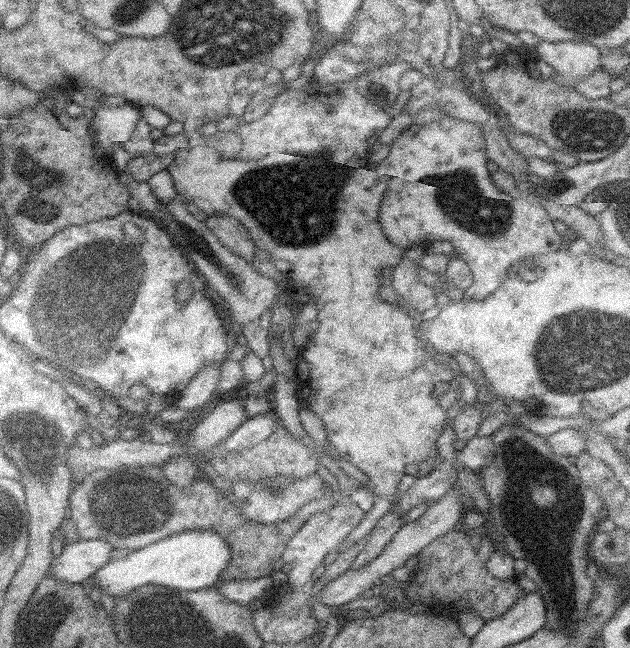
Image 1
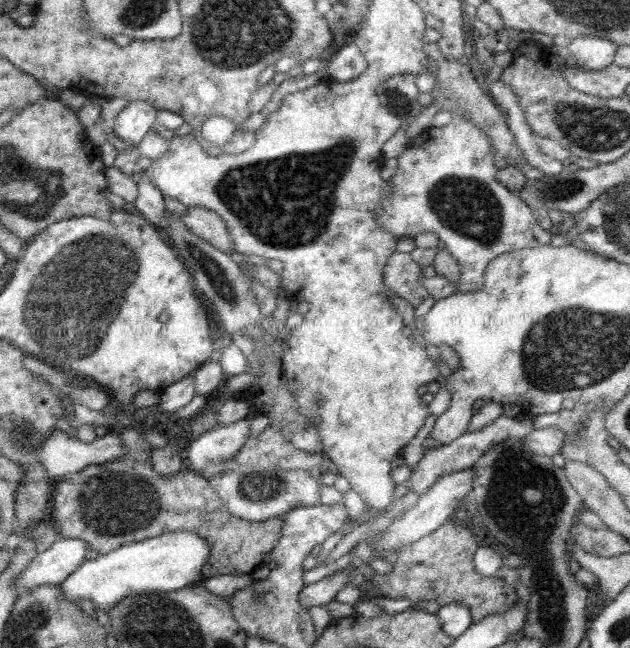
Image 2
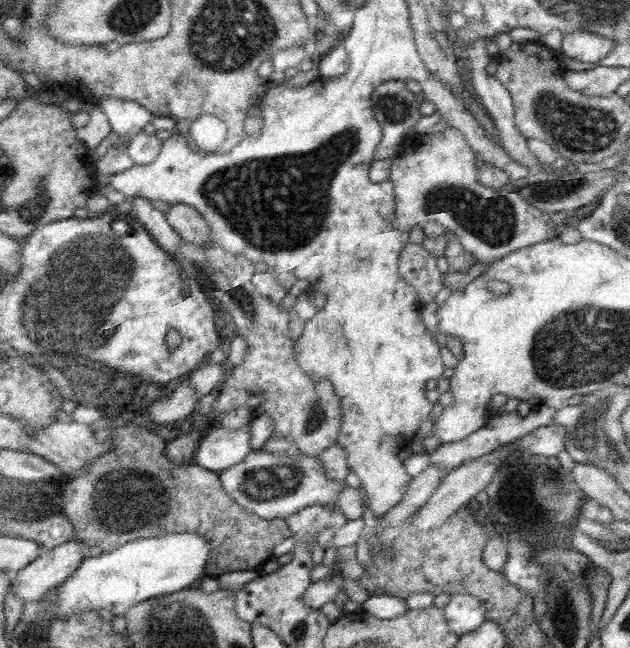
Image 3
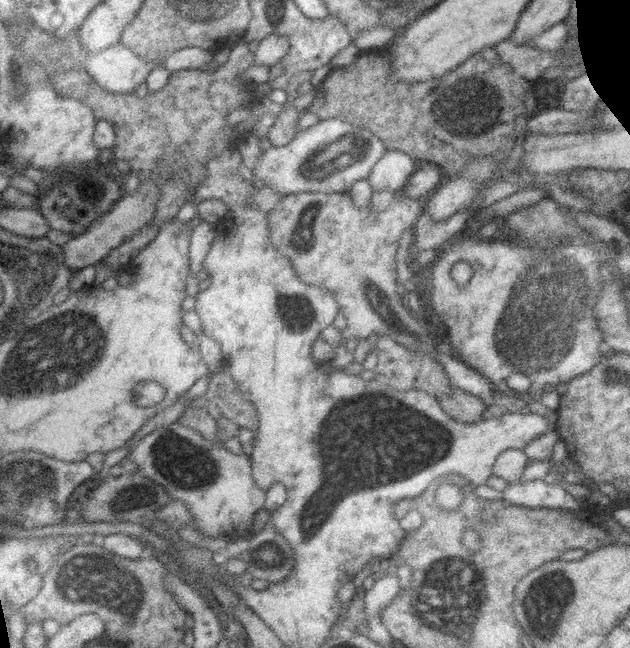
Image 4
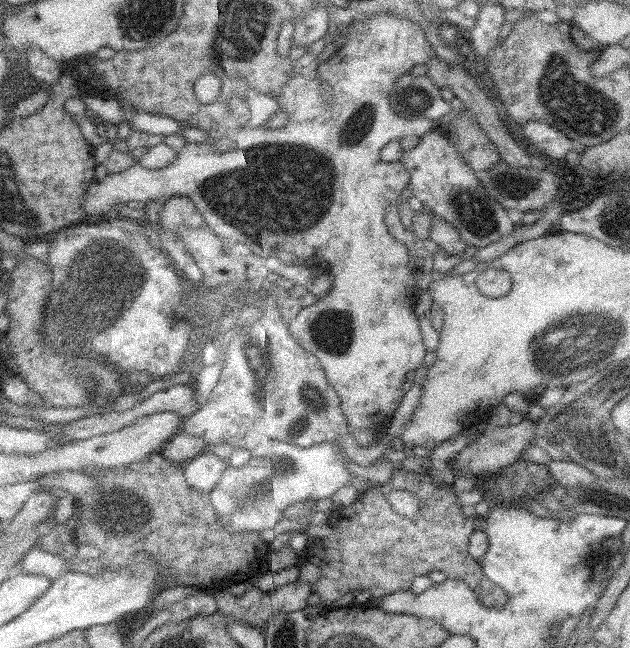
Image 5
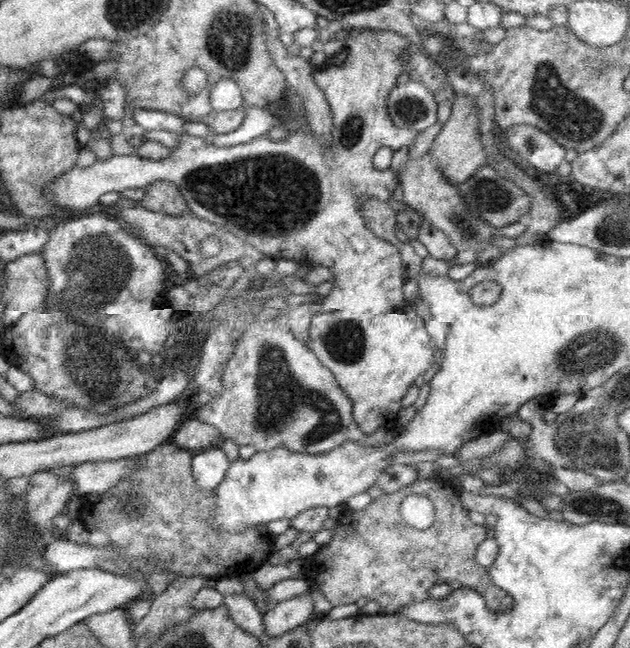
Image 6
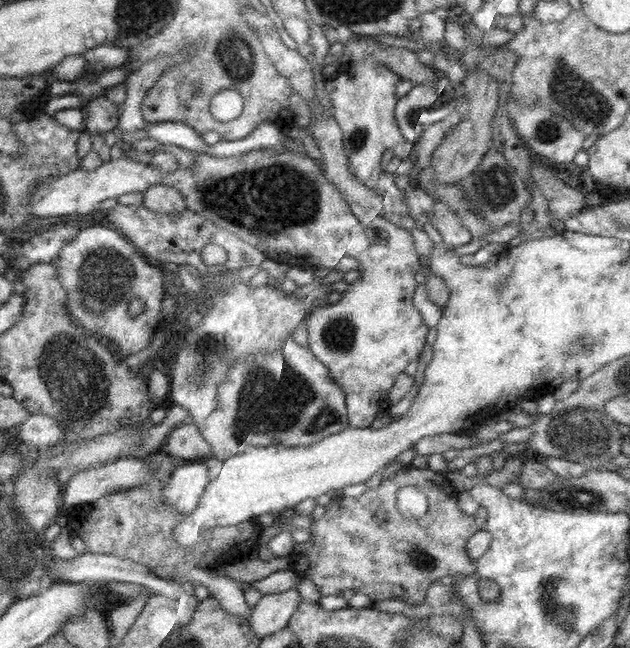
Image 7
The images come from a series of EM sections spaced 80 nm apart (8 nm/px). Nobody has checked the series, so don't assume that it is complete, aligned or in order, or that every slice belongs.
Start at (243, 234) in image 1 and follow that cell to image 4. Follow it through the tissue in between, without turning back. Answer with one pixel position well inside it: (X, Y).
(467, 408)

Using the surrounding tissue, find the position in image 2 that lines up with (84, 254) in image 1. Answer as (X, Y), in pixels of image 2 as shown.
(71, 252)

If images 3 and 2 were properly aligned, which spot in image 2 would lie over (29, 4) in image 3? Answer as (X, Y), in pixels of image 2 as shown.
(39, 1)

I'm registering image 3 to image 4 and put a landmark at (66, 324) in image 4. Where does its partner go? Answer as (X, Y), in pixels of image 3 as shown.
(568, 374)

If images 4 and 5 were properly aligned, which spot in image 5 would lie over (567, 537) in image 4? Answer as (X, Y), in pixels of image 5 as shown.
(115, 72)

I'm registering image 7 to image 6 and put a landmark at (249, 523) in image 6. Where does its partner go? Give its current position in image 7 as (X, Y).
(243, 515)

